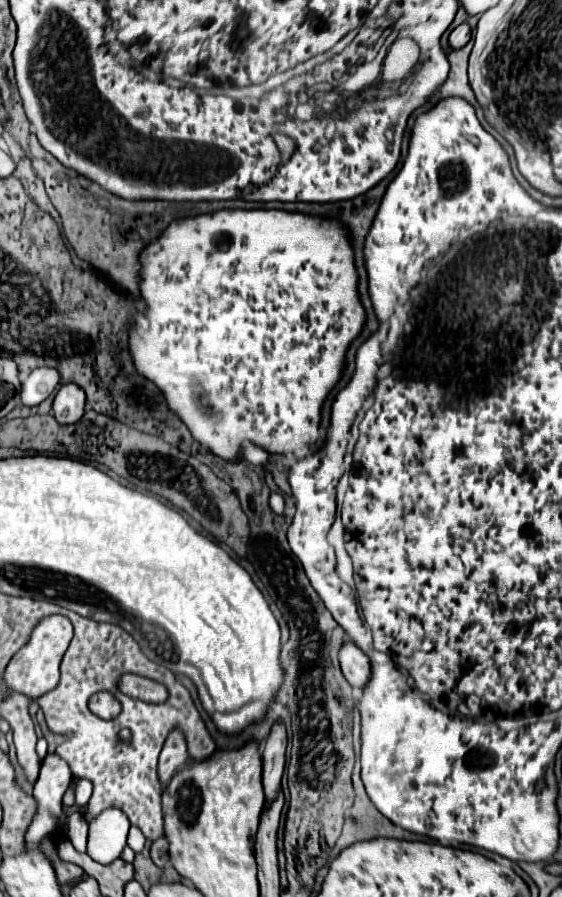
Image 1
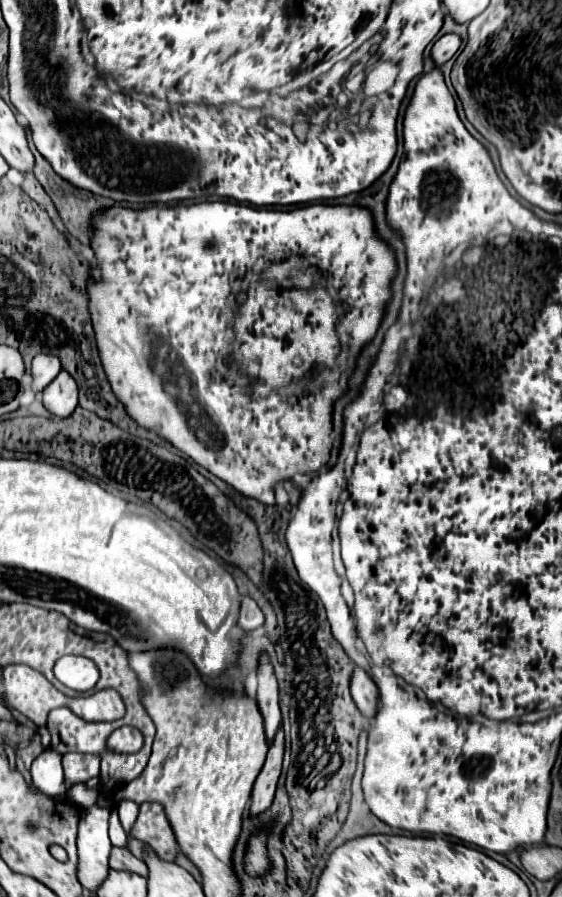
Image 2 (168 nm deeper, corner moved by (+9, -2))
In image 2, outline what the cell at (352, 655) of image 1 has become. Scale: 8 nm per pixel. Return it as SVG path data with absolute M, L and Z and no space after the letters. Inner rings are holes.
M355 666L353 674L349 678L349 688L351 688L351 696L357 704L357 708L363 714L367 714L369 718L373 718L375 710L377 710L377 686L371 680L371 676L363 668Z

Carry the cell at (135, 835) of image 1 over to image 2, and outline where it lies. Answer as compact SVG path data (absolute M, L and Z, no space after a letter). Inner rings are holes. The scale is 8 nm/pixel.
M125 800L125 802L119 802L119 806L117 806L117 812L119 812L119 820L121 820L121 826L123 826L123 830L125 830L127 834L131 834L131 830L133 830L133 824L135 824L135 820L137 820L137 814L139 814L139 804L135 804L135 802L129 802L129 800Z

